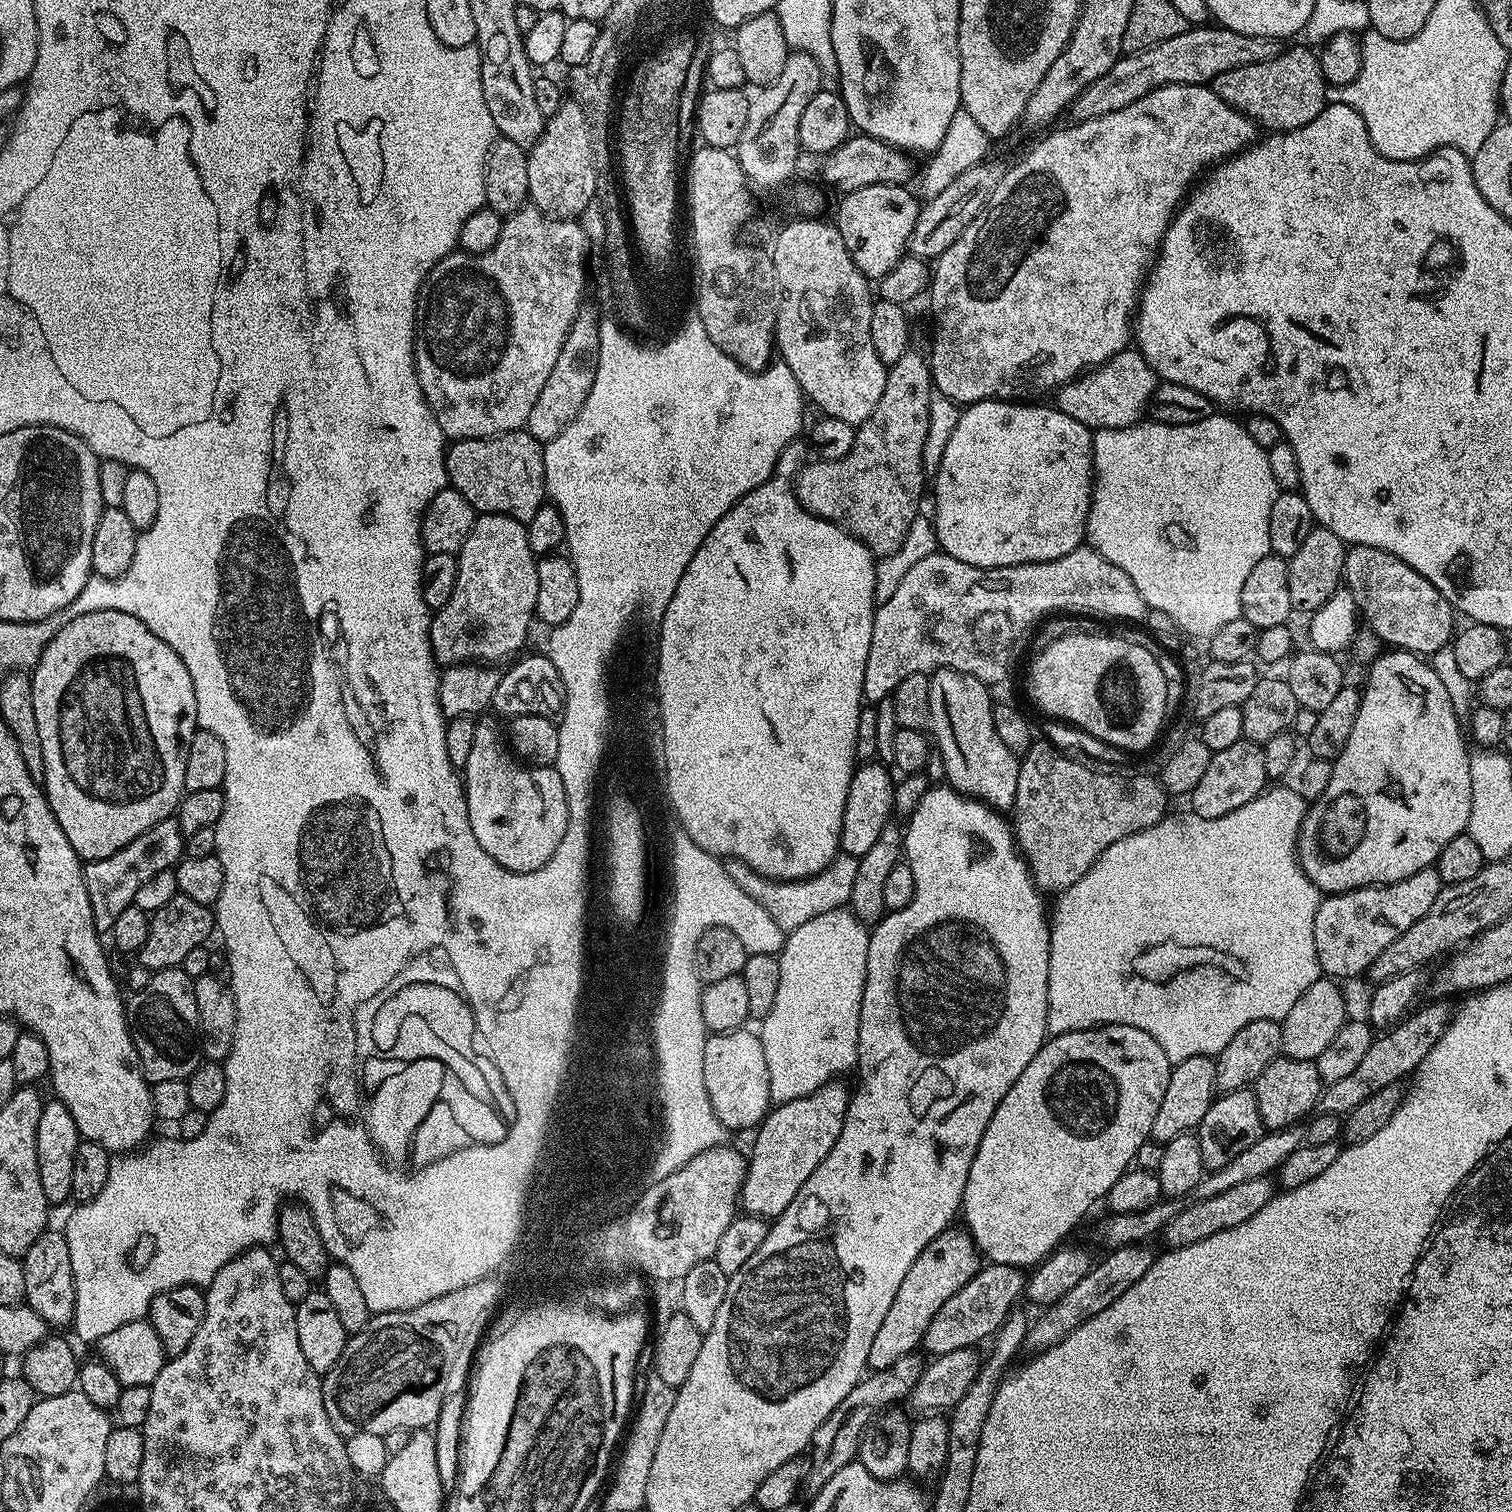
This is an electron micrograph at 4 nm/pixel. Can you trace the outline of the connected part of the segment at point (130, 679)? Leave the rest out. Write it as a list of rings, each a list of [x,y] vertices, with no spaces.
[[[98,610],[97,612],[87,612],[81,616],[73,616],[67,622],[69,624],[63,625],[61,623],[59,625],[57,632],[52,636],[52,640],[45,646],[40,661],[31,669],[30,675],[32,678],[32,693],[34,694],[34,718],[38,722],[38,738],[42,742],[42,762],[44,763],[42,787],[44,794],[47,796],[54,818],[58,818],[58,826],[62,826],[70,846],[74,846],[74,850],[80,855],[81,861],[87,862],[110,858],[110,854],[114,854],[114,850],[122,850],[122,846],[134,842],[134,838],[138,838],[138,834],[150,830],[150,826],[154,826],[158,822],[169,819],[176,809],[180,807],[180,801],[185,795],[184,779],[186,778],[186,750],[188,749],[186,741],[198,730],[196,723],[198,702],[194,698],[194,682],[190,682],[190,670],[186,670],[186,662],[182,662],[182,658],[178,658],[176,651],[170,646],[166,646],[166,642],[162,642],[162,638],[158,638],[158,634],[150,631],[138,618],[134,618],[130,614],[122,614],[118,610]]]

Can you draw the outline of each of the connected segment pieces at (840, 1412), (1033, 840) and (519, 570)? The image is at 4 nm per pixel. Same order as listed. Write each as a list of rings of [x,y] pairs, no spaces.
[[[920,1354],[904,1356],[888,1369],[873,1371],[871,1374],[865,1375],[864,1379],[859,1380],[854,1386],[854,1390],[850,1390],[850,1394],[846,1394],[846,1398],[842,1398],[842,1402],[838,1402],[834,1414],[830,1414],[830,1418],[826,1418],[826,1422],[822,1422],[822,1426],[818,1426],[818,1430],[814,1430],[814,1438],[810,1445],[812,1456],[810,1455],[805,1480],[805,1489],[810,1490],[809,1493],[819,1492],[830,1478],[834,1478],[834,1474],[838,1474],[847,1464],[853,1463],[860,1451],[860,1441],[864,1439],[864,1434],[869,1431],[873,1421],[889,1406],[895,1405],[892,1403],[899,1396],[904,1398],[909,1395],[926,1365],[925,1357],[918,1355]]]
[[[1040,738],[1033,739],[1028,751],[1019,757],[1019,761],[1018,790],[1016,801],[1010,809],[1010,827],[1016,838],[1016,847],[1027,862],[1028,871],[1041,893],[1065,892],[1086,874],[1086,870],[1090,870],[1090,866],[1094,866],[1106,846],[1138,830],[1154,826],[1169,811],[1169,797],[1155,775],[1119,776],[1116,772],[1095,772],[1094,769],[1063,756],[1054,745],[1047,744]]]
[[[493,512],[477,515],[456,556],[458,578],[454,594],[444,608],[435,609],[432,618],[430,642],[437,665],[507,661],[521,651],[519,648],[527,642],[528,631],[534,625],[537,563],[538,557],[530,550],[527,527],[521,521]]]

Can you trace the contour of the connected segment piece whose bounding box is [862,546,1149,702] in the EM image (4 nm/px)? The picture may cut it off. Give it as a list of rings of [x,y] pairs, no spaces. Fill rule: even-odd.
[[[1081,546],[1076,548],[1070,554],[1066,554],[1062,558],[1054,558],[1050,562],[1034,562],[1033,564],[1019,564],[1018,566],[1002,566],[1001,568],[982,568],[970,566],[969,563],[962,562],[954,558],[952,555],[946,555],[943,552],[937,552],[934,555],[927,555],[922,558],[909,573],[902,578],[901,585],[894,594],[890,594],[890,598],[886,598],[886,602],[878,605],[874,614],[874,634],[870,638],[870,654],[866,658],[866,674],[862,678],[862,690],[864,691],[864,699],[868,702],[878,702],[882,698],[891,696],[900,684],[902,678],[906,678],[915,672],[923,672],[931,674],[938,668],[953,668],[959,672],[970,674],[974,678],[978,678],[989,686],[995,686],[999,680],[1004,680],[1012,672],[1012,667],[1016,664],[1016,659],[1024,652],[1027,646],[1027,636],[1036,628],[1039,620],[1044,620],[1047,616],[1052,616],[1055,612],[1073,612],[1076,616],[1105,616],[1108,620],[1138,620],[1143,621],[1149,611],[1148,603],[1142,598],[1142,594],[1138,594],[1138,590],[1134,586],[1134,582],[1130,582],[1130,578],[1122,570],[1118,570],[1118,566],[1114,566],[1110,562],[1106,562],[1095,548],[1091,546]]]

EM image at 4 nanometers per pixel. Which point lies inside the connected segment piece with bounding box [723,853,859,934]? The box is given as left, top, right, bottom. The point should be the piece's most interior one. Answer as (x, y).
(791, 903)

